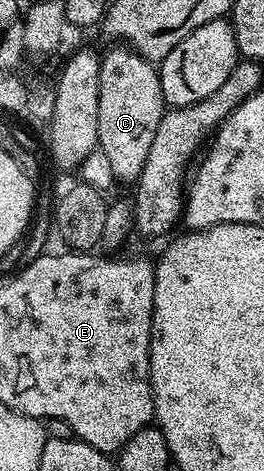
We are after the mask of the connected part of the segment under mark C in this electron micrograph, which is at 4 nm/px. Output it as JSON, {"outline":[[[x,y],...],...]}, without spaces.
{"outline":[[[117,44],[100,57],[98,149],[105,154],[116,181],[134,183],[144,170],[145,159],[160,126],[166,105],[158,69],[130,48]]]}

